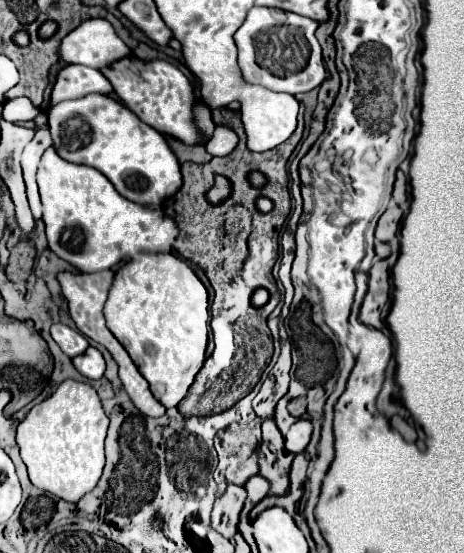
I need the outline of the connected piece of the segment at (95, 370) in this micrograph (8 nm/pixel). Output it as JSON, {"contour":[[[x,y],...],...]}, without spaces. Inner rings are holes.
{"contour":[[[88,347],[86,353],[72,359],[74,367],[88,379],[102,379],[106,371],[106,361],[96,347]]]}

